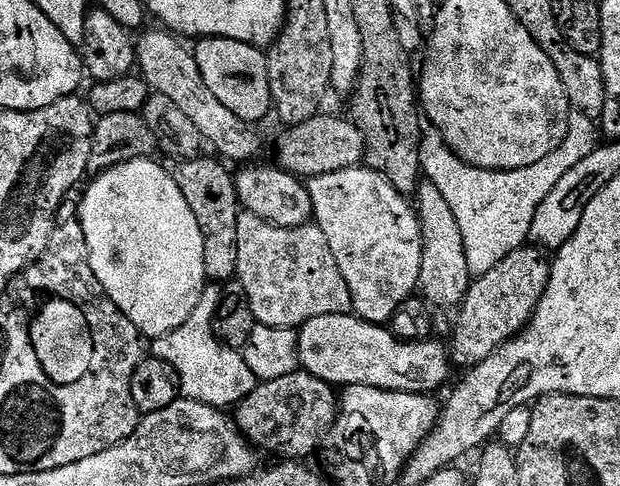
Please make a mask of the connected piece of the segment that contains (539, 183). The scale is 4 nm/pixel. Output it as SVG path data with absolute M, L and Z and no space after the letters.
M570 110L567 137L563 141L563 145L559 145L559 149L555 149L555 153L547 153L547 157L543 157L543 161L535 161L535 165L527 165L523 169L488 171L464 163L445 144L443 137L431 125L422 130L421 169L428 182L433 183L439 189L439 193L443 193L447 205L451 205L451 213L455 213L455 221L459 221L459 233L463 233L463 249L467 249L467 265L470 276L486 275L488 271L495 269L495 265L499 265L499 261L503 261L520 247L526 246L527 240L530 238L529 230L535 221L535 213L539 209L539 205L543 205L547 193L551 193L551 189L555 189L555 185L559 185L559 180L567 173L571 173L571 169L575 169L575 165L579 165L579 161L591 157L591 153L595 153L595 149L602 146L602 143L603 136L599 130L598 120Z

